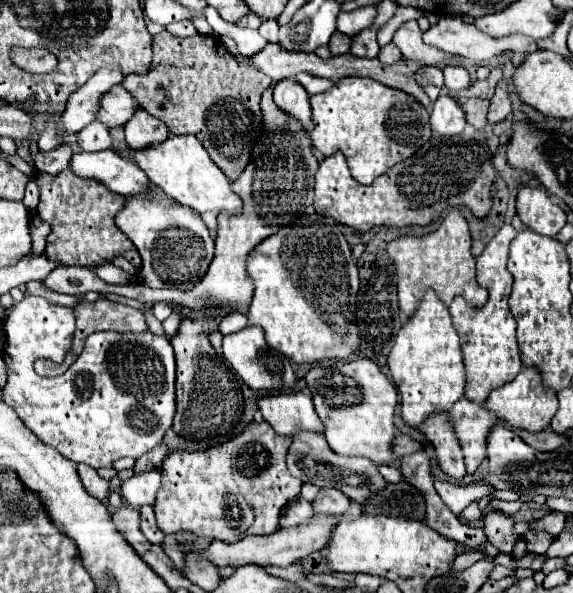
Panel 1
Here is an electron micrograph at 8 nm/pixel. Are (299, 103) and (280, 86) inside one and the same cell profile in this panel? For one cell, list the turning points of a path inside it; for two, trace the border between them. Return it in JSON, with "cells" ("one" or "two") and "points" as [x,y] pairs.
{"cells":"one","points":[[300,95]]}

